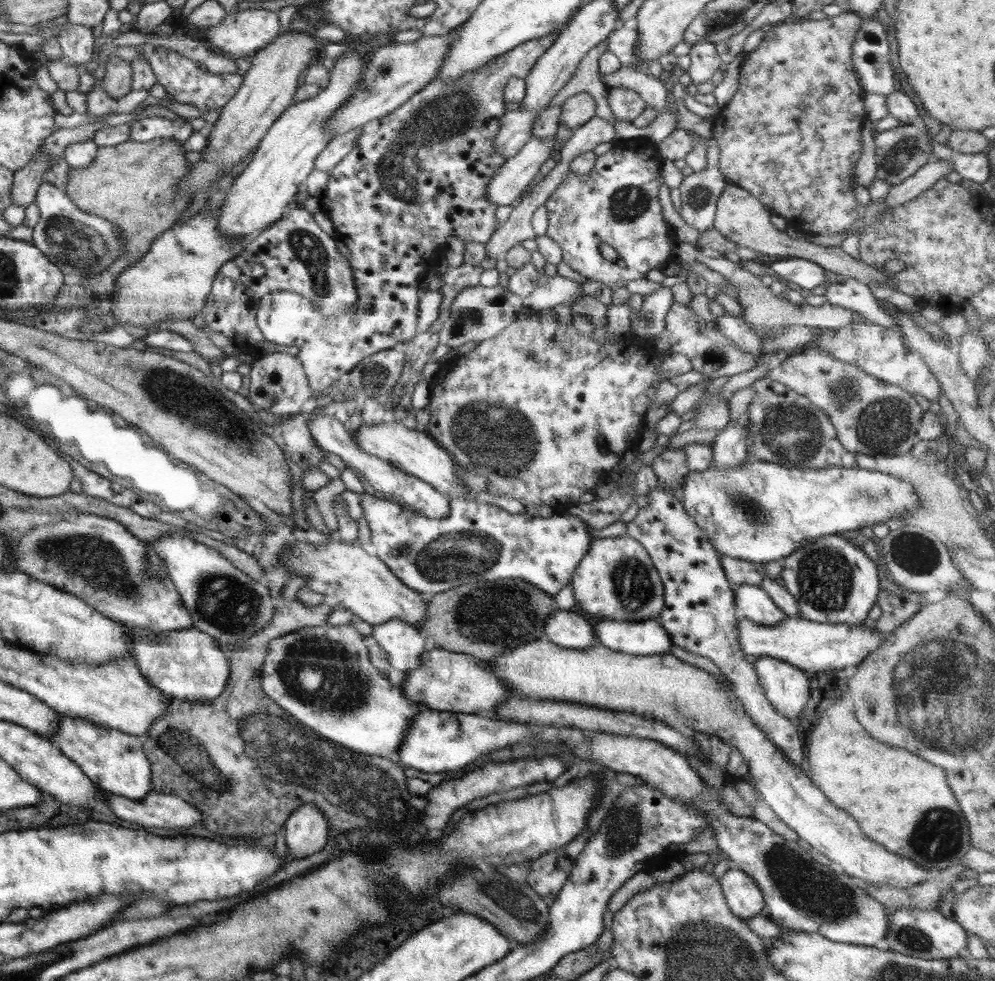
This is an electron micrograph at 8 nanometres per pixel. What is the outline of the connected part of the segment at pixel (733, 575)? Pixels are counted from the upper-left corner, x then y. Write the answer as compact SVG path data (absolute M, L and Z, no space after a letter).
M719 554L722 568L732 586L739 584L751 584L759 586L763 580L766 567L763 563L754 563L741 558L730 558L725 554Z

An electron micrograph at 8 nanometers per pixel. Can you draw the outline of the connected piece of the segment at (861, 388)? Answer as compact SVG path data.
M814 349L795 351L779 366L765 374L792 390L803 394L821 408L834 425L837 440L852 453L901 455L915 450L923 411L909 392L865 373L859 366L838 360Z

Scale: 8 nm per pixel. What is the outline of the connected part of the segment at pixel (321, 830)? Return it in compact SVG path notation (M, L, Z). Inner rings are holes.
M306 803L292 812L282 829L286 831L286 846L290 850L288 860L298 860L323 850L330 827L320 808L314 803Z

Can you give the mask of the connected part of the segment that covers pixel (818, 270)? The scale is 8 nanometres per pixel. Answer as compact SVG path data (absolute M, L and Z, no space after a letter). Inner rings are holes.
M788 256L779 262L774 262L769 268L783 282L807 292L828 282L829 273L807 258Z

